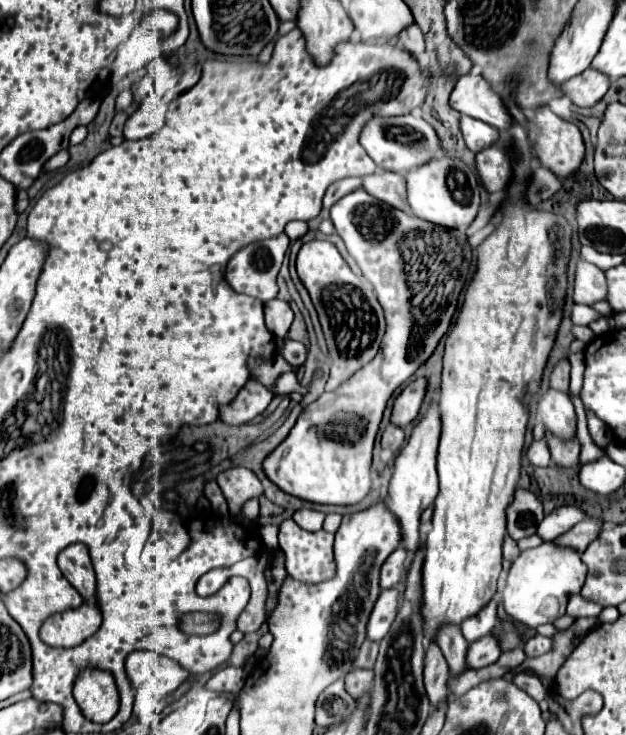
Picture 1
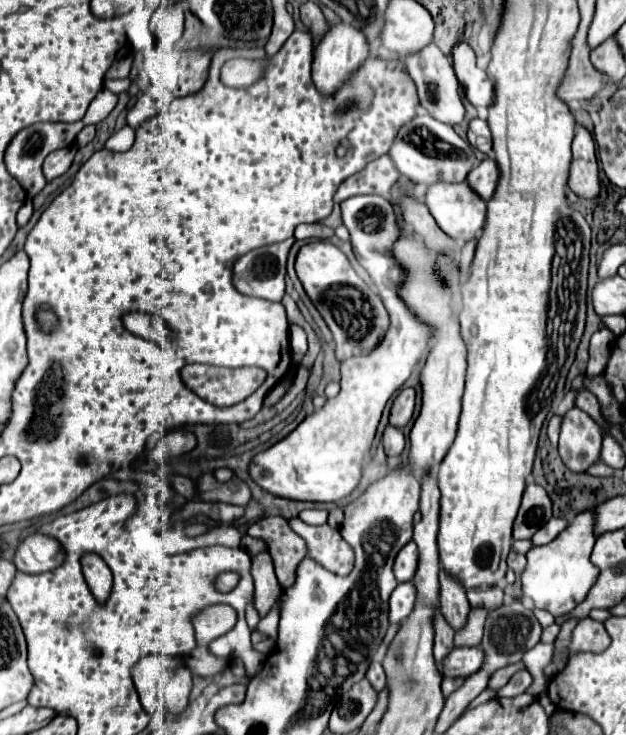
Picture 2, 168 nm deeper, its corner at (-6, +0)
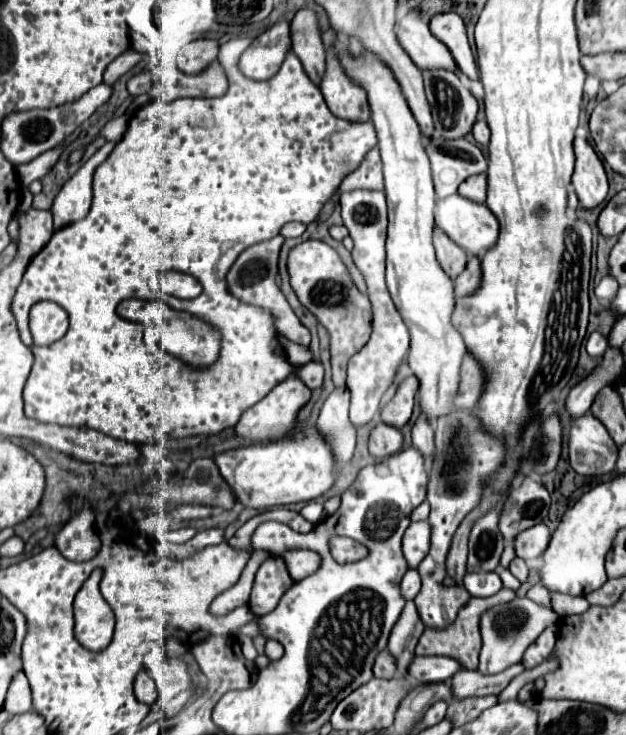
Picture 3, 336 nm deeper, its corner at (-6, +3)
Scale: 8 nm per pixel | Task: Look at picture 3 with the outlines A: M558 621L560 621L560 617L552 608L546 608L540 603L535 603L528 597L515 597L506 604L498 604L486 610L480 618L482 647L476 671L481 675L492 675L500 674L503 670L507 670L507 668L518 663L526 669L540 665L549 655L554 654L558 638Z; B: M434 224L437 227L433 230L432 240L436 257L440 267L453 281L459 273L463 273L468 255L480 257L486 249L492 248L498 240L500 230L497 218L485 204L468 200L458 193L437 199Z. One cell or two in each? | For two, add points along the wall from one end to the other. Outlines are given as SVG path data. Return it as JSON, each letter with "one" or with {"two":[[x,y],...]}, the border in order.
{"A":{"two":[[556,624],[549,625],[534,640],[523,653],[520,662]]},"B":{"two":[[437,227],[440,227],[468,254]]}}

